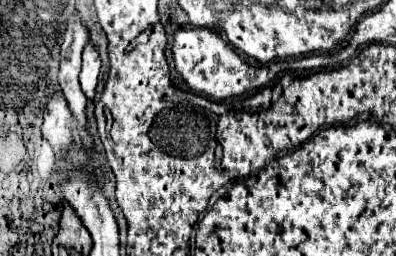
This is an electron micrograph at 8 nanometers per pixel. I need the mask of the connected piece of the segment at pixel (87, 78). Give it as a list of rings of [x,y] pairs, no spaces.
[[[86,45],[82,53],[82,71],[80,71],[80,85],[88,99],[94,99],[96,85],[98,85],[98,73],[100,73],[100,57],[96,47]]]

